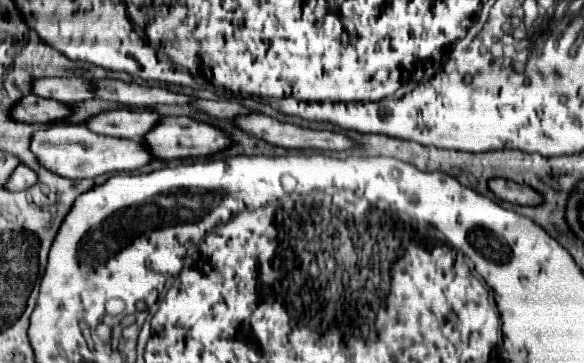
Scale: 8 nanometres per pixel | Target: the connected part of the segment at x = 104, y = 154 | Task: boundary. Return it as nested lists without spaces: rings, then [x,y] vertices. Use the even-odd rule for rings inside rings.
[[[55,124],[49,130],[41,130],[33,134],[31,144],[37,160],[51,172],[77,180],[77,178],[95,178],[101,174],[111,172],[129,172],[137,170],[145,164],[149,164],[155,156],[151,154],[151,148],[143,140],[127,140],[127,138],[113,138],[113,136],[101,136],[91,132],[85,126],[73,126],[73,124]]]

